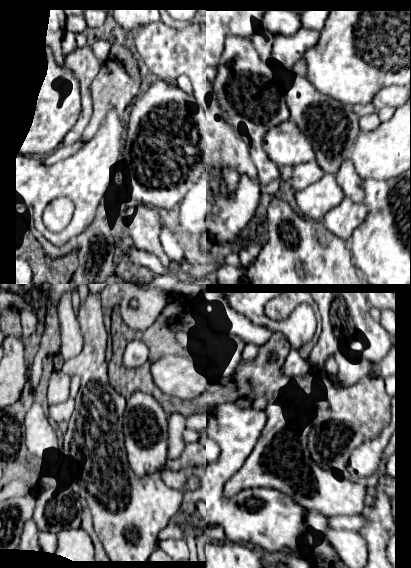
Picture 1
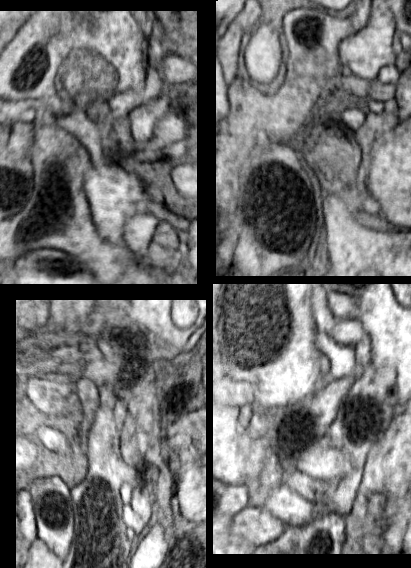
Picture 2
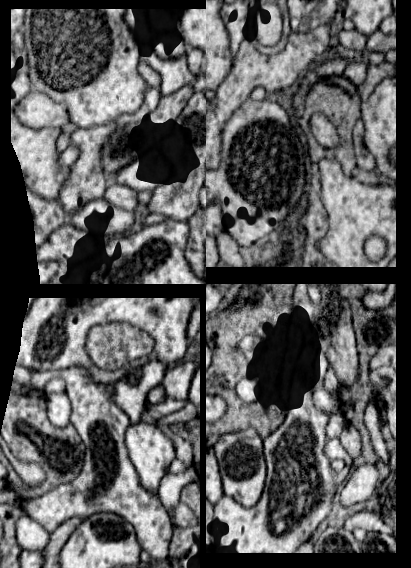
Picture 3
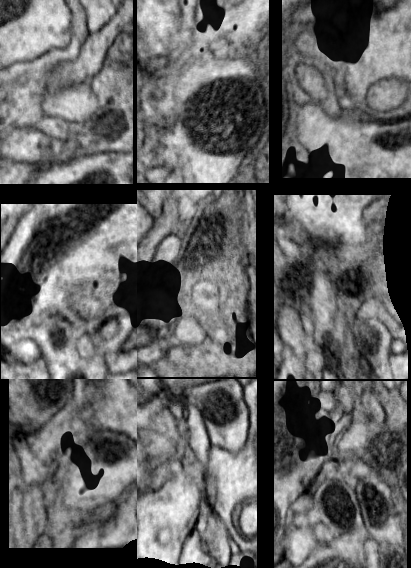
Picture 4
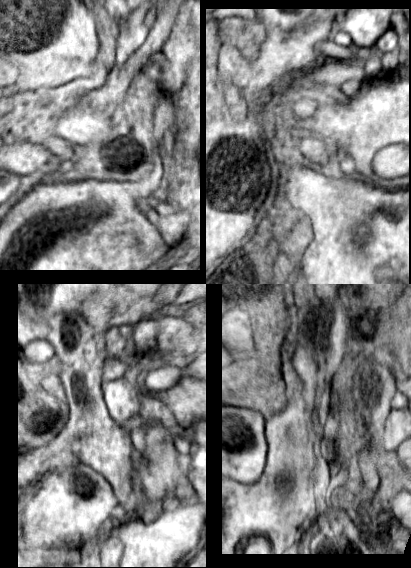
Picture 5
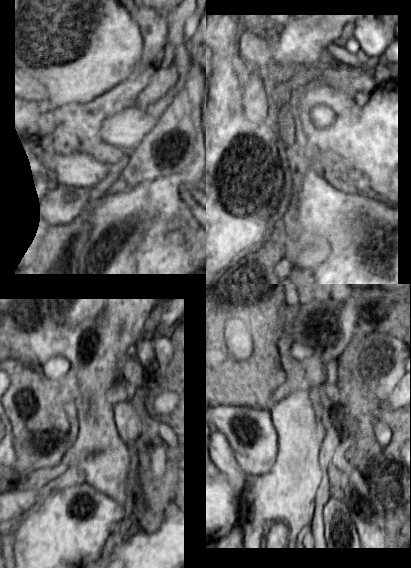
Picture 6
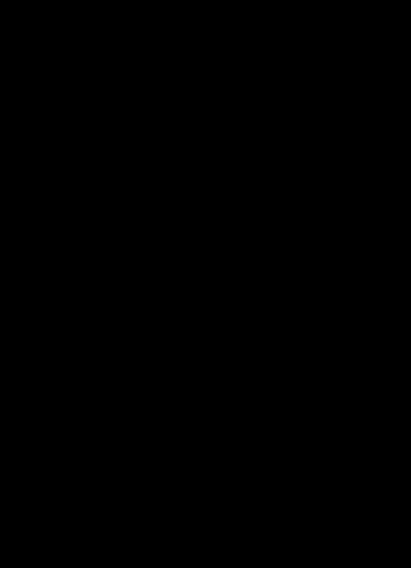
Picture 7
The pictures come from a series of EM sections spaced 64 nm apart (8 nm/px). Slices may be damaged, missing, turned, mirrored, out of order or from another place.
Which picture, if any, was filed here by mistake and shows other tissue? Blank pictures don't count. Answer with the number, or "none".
none

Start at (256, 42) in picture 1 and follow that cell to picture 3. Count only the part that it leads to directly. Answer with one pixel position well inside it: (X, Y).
(195, 57)

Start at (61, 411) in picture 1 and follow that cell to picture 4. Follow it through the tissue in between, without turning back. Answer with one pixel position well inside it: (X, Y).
(325, 401)

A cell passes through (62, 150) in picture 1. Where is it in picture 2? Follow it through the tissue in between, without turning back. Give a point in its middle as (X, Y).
(336, 148)

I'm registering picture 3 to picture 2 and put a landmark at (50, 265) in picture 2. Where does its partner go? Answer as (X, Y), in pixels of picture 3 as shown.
(112, 530)

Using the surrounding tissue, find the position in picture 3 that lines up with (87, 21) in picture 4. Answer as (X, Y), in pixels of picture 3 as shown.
(159, 86)

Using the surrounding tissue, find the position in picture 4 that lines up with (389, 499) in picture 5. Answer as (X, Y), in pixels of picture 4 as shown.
(397, 431)

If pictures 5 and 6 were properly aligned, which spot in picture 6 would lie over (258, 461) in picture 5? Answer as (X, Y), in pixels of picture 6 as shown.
(270, 452)

